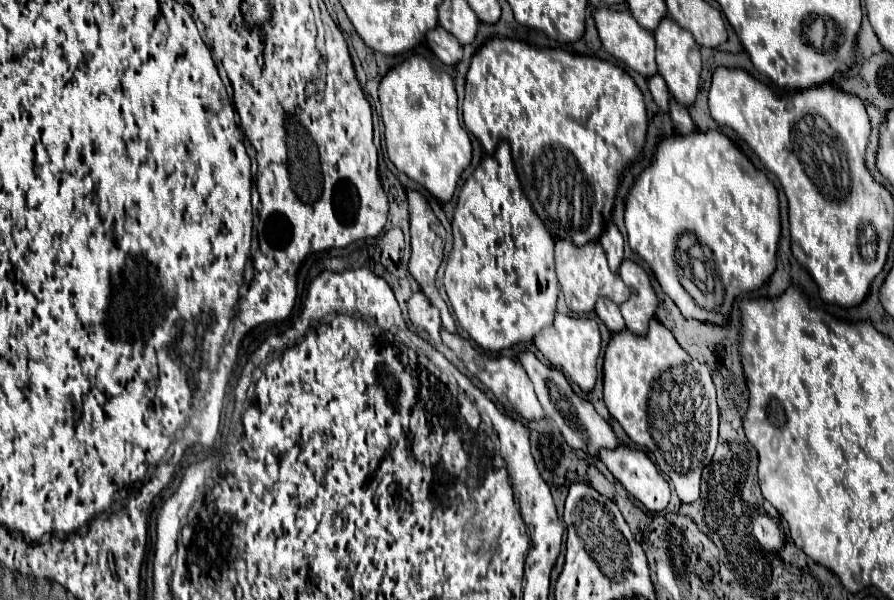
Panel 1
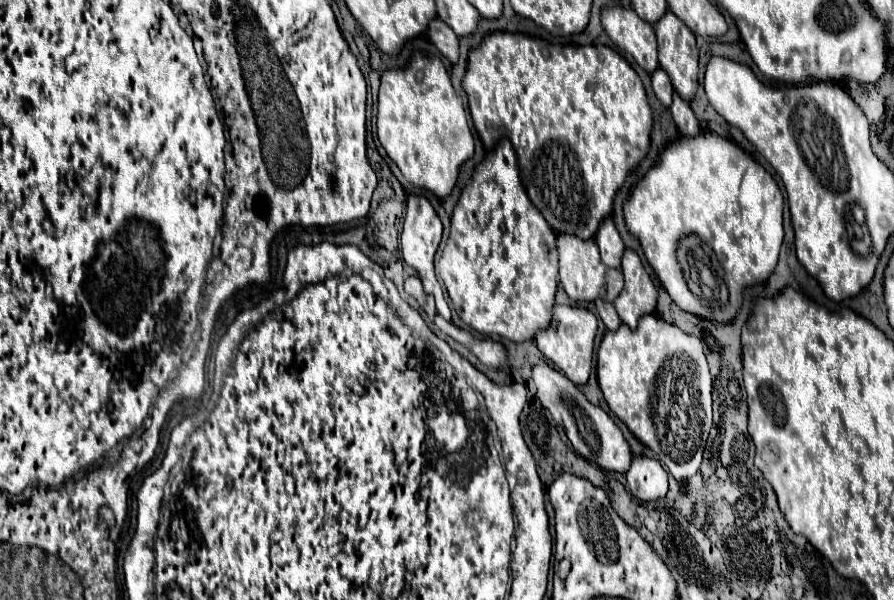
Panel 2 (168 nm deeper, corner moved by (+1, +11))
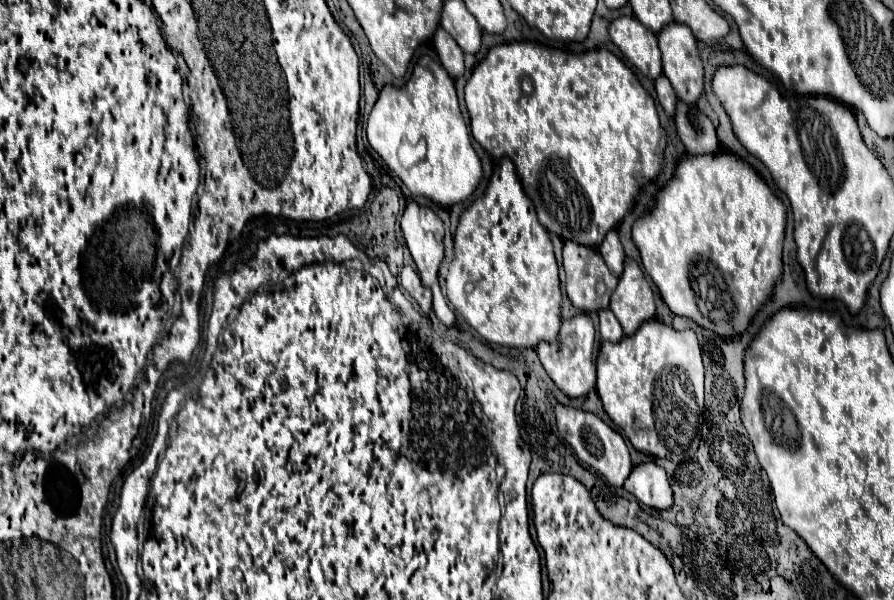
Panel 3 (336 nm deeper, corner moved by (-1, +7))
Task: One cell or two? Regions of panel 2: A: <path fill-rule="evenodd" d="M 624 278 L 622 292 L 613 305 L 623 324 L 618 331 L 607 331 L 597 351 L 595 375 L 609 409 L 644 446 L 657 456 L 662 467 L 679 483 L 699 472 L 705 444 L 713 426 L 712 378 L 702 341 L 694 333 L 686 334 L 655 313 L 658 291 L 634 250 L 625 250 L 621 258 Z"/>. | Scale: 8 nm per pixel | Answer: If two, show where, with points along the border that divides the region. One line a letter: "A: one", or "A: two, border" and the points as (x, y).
A: two, border (655, 313), (643, 315), (633, 329), (623, 324)

